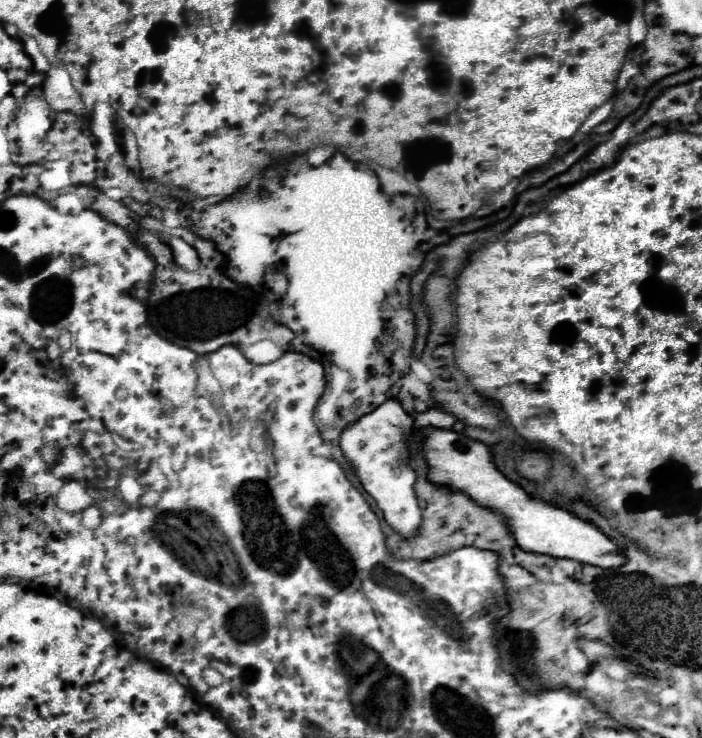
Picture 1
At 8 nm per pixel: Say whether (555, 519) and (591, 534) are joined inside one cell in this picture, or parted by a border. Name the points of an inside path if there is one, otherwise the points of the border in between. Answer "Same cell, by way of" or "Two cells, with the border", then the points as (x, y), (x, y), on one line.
Same cell, by way of (573, 528)

